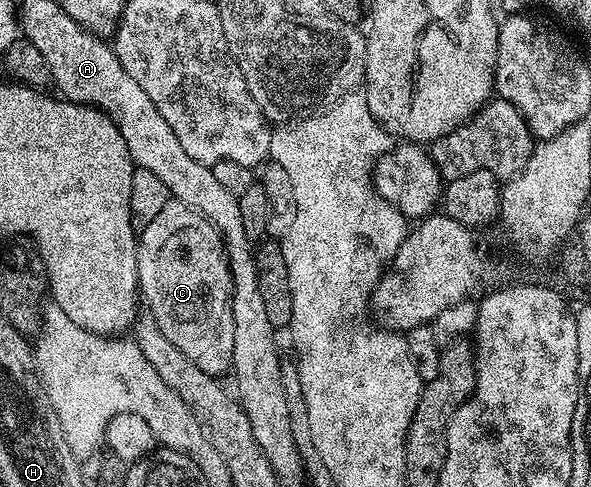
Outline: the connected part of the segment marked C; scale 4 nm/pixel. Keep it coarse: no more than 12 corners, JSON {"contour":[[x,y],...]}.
{"contour":[[178,201],[137,235],[150,322],[197,369],[231,371],[219,231]]}

